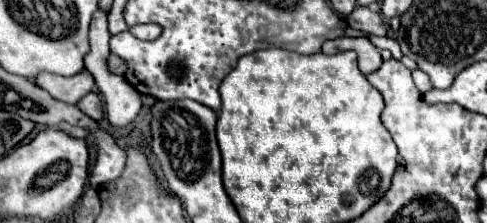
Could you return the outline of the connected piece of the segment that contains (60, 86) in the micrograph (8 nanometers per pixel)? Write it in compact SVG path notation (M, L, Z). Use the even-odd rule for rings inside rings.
M84 69L84 71L76 73L74 77L62 77L62 75L54 75L54 73L38 75L36 83L60 101L78 103L86 93L92 91L94 77L90 75L90 71Z

